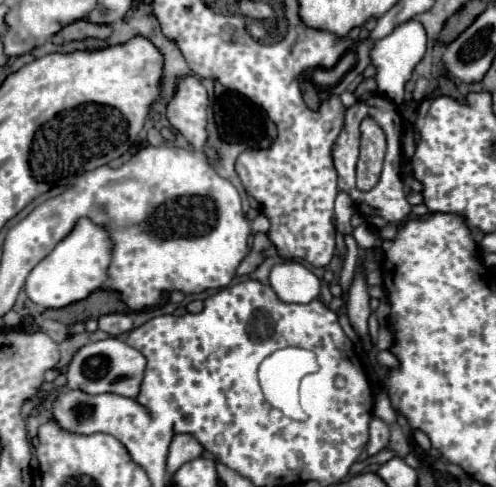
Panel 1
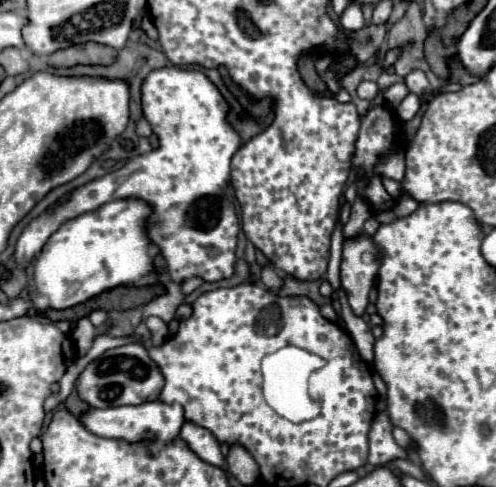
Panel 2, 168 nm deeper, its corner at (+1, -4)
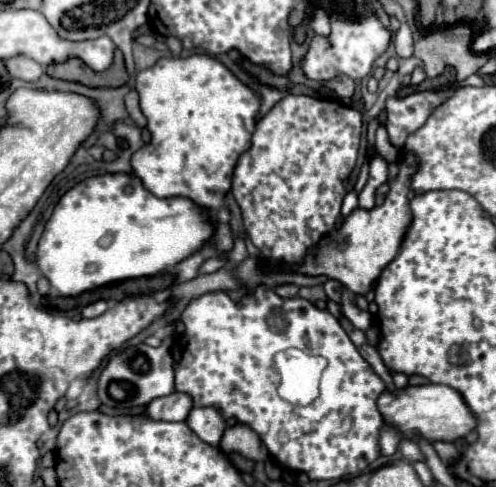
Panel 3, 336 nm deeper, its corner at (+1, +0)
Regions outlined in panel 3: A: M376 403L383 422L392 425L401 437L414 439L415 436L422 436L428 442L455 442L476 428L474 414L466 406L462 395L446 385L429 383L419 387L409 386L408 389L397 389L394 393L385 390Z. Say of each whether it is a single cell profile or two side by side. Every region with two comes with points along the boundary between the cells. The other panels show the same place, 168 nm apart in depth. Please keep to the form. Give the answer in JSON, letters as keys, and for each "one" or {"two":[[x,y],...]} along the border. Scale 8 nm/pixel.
{"A":"one"}

